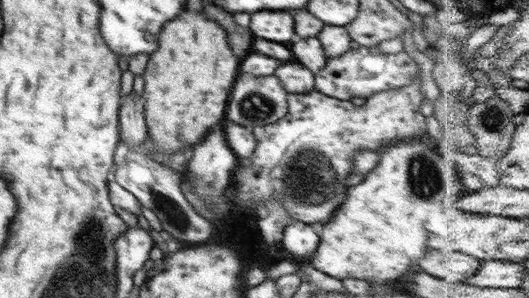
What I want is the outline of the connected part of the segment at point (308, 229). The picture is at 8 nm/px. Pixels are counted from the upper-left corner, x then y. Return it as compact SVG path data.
M294 221L284 227L280 244L298 259L308 258L319 244L318 229L302 221Z

